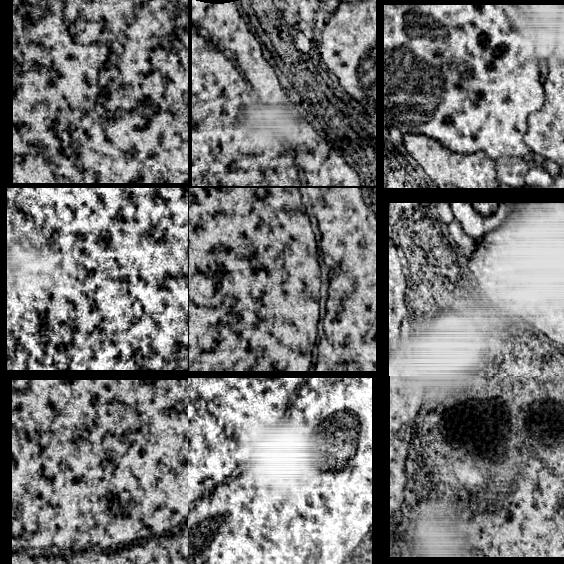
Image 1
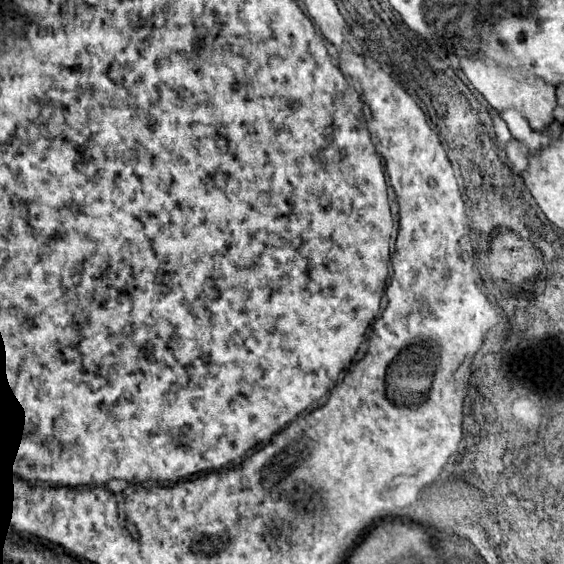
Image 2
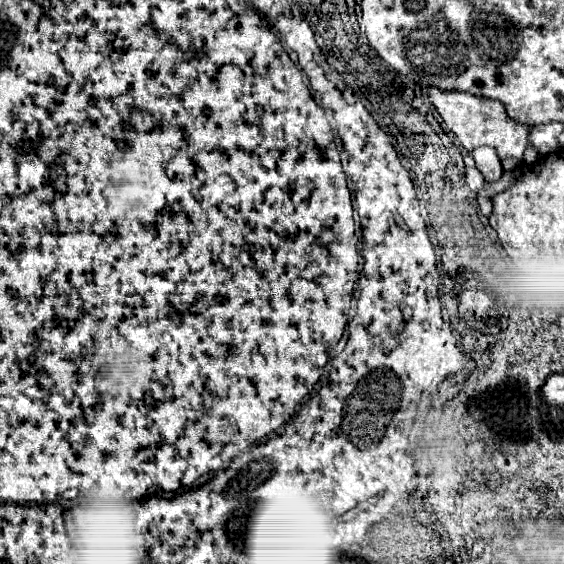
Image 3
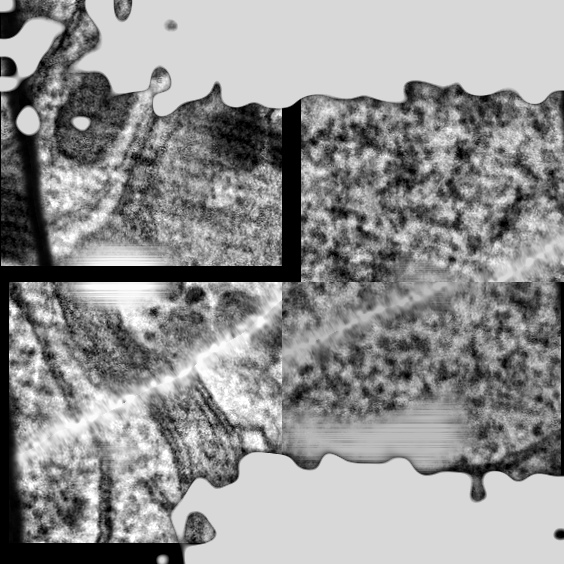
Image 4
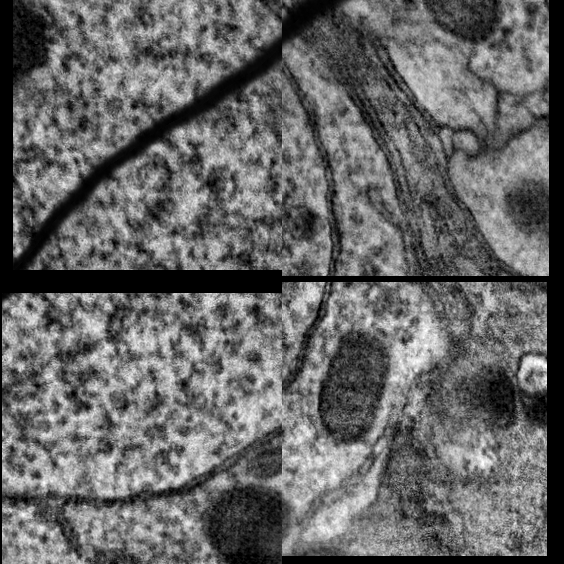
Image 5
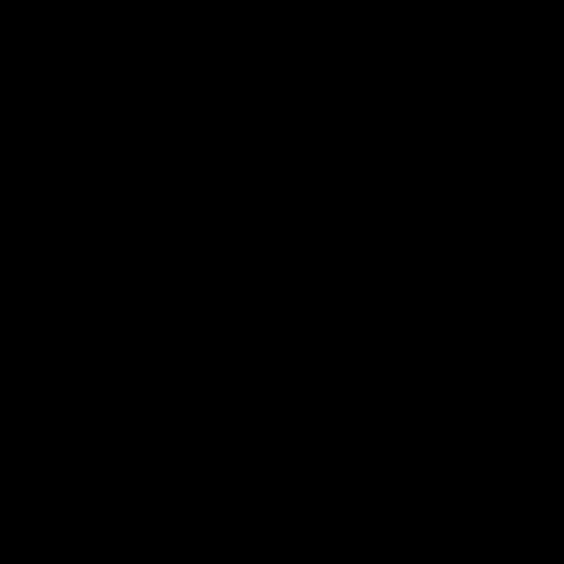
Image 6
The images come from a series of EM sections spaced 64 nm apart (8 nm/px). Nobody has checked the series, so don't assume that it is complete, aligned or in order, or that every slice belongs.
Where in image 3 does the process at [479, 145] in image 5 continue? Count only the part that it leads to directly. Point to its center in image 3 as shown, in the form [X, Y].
[487, 161]

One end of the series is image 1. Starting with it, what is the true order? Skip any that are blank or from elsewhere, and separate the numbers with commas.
1, 2, 3, 4, 5

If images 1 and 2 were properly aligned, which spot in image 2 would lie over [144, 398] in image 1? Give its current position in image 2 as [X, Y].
[203, 331]

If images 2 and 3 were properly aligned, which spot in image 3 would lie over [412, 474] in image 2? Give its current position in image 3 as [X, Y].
[362, 509]

